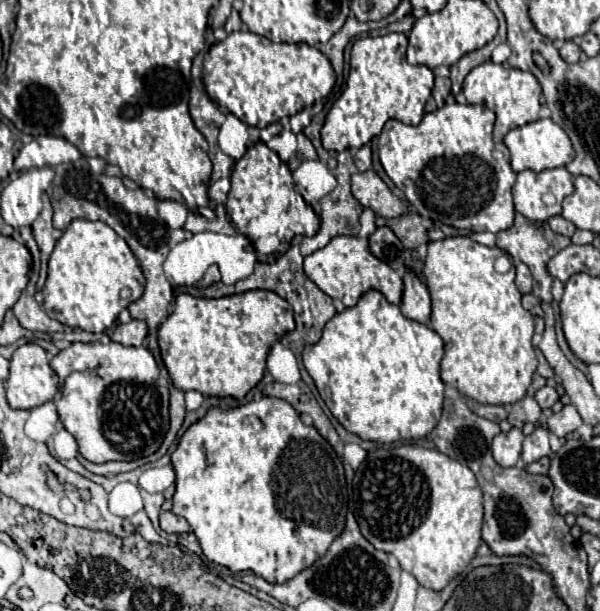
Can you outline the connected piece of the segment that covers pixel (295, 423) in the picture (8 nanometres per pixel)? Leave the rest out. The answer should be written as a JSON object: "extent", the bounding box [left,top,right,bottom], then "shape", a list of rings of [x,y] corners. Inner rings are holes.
{"extent":[170,396,346,584],"shape":[[[262,396],[260,400],[252,400],[248,404],[240,404],[236,408],[228,408],[228,410],[210,408],[204,418],[194,422],[184,432],[184,436],[180,438],[176,450],[172,452],[170,458],[172,458],[172,468],[176,472],[176,492],[172,498],[172,502],[174,502],[172,512],[176,516],[182,516],[188,520],[192,532],[196,534],[196,538],[204,550],[204,556],[216,564],[230,568],[232,572],[252,570],[254,574],[266,578],[268,582],[274,582],[274,584],[286,582],[288,578],[294,578],[300,570],[304,570],[304,566],[312,566],[312,562],[316,558],[320,558],[320,554],[324,554],[324,550],[328,550],[328,546],[332,544],[332,538],[336,538],[336,534],[340,534],[340,530],[344,530],[346,480],[344,480],[342,462],[336,456],[336,452],[332,450],[332,446],[316,432],[316,428],[306,426],[302,422],[300,414],[286,400]]]}

